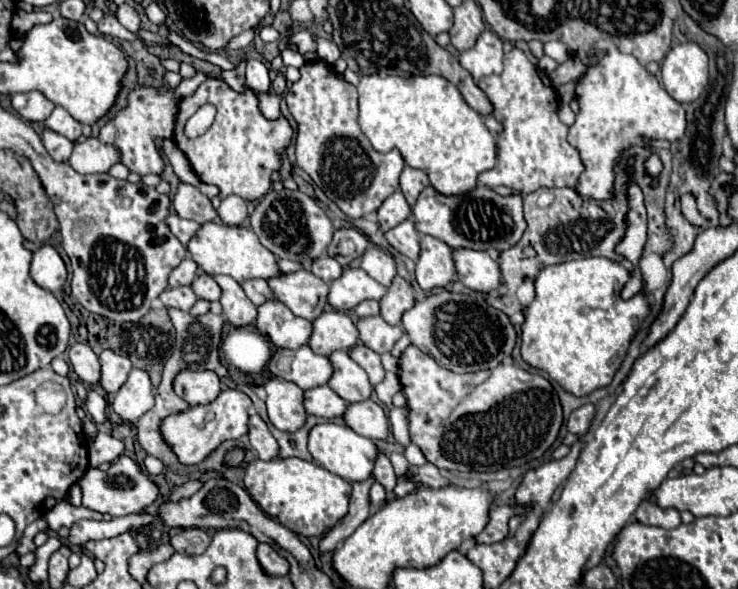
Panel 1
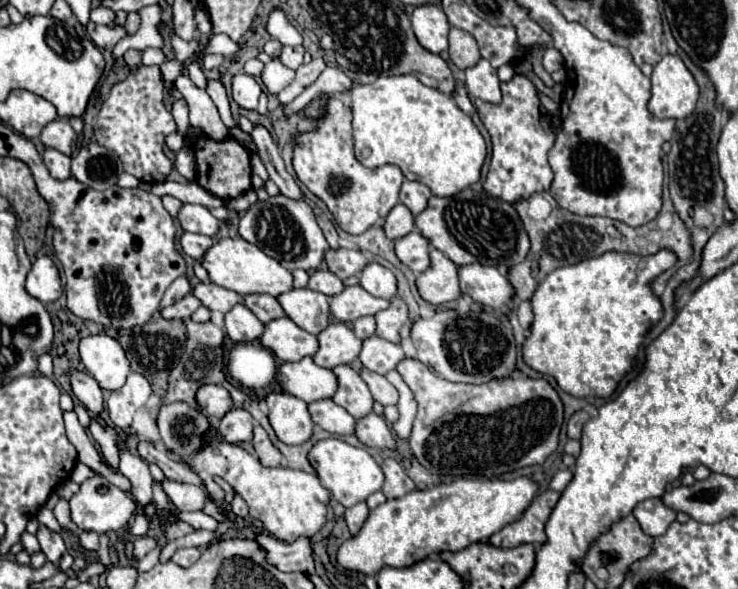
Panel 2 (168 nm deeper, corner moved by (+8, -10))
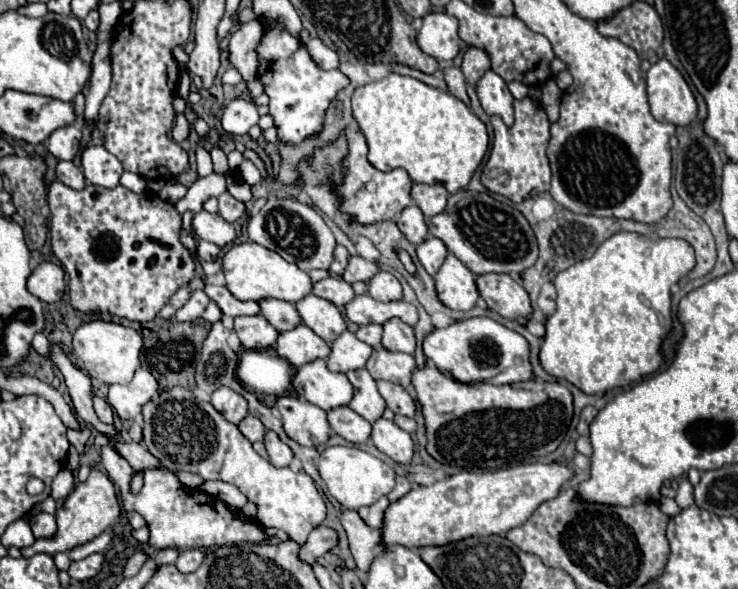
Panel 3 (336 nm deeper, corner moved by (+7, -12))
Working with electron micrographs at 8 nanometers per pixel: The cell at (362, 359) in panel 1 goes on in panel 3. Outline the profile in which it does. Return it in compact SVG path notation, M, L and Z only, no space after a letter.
M378 380L376 386L378 386L380 396L386 402L386 408L390 408L394 414L402 414L402 416L410 416L410 418L416 414L416 404L414 404L412 396L400 384Z

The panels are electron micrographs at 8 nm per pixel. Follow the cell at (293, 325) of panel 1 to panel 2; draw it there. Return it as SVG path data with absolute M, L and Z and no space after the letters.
M283 316L265 326L261 344L269 348L283 362L299 362L305 356L313 356L319 350L319 342L313 334L299 328L291 318Z

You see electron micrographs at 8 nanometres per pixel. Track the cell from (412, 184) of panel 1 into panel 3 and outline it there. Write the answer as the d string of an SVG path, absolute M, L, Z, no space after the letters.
M412 184L412 200L426 218L432 218L446 208L448 192L442 184Z

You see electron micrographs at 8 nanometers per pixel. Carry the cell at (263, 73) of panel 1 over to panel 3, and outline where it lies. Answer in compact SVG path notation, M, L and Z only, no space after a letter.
M234 98L224 110L222 128L228 134L242 136L242 134L248 134L248 130L254 124L258 124L258 120L260 120L260 114L258 114L258 108L256 108L254 100L250 100L250 98Z

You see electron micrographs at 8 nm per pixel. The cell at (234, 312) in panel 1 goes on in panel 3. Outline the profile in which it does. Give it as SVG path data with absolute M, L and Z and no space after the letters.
M256 314L256 316L238 316L234 320L234 330L240 338L240 344L244 348L252 348L252 350L262 350L262 348L270 348L276 344L278 338L278 330L272 328L264 316Z

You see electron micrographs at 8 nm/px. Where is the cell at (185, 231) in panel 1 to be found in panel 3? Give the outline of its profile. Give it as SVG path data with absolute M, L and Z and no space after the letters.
M200 240L198 246L196 246L196 252L198 252L200 260L214 260L220 254L220 248L216 244L212 244L212 242Z

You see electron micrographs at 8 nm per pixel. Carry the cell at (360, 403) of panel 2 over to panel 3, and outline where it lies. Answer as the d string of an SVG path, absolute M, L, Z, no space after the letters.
M366 368L352 370L346 376L348 376L350 384L354 386L354 396L348 402L348 408L352 408L356 414L366 418L368 422L376 422L382 416L382 412L386 408L386 402L378 394L374 378L368 374Z

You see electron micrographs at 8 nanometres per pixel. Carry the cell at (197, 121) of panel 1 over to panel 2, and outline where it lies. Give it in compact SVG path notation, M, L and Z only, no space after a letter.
M181 74L175 80L175 88L183 94L183 98L189 104L189 122L195 128L201 128L210 138L221 141L229 136L229 130L221 122L217 108L209 94L205 90L195 88L195 84L189 80L189 76Z

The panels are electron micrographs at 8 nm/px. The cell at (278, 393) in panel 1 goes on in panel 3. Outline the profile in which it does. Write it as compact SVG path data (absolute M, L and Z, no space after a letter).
M283 395L276 400L282 414L284 432L302 446L318 446L328 440L330 426L326 412L297 395Z

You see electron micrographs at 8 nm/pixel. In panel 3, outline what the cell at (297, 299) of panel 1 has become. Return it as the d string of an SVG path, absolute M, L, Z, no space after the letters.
M308 294L308 296L304 296L304 300L298 300L294 306L296 306L302 322L326 342L332 342L346 330L346 322L344 322L344 316L338 310L338 306L334 306L332 302L320 298L320 296Z

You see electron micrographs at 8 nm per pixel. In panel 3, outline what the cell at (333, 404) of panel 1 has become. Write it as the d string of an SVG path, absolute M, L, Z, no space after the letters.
M338 406L326 412L330 428L340 434L344 440L362 444L370 438L370 422L366 422L362 416L358 416L348 406Z

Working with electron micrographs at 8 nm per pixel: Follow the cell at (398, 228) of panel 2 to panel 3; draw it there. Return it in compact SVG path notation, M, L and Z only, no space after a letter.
M410 204L408 208L404 208L404 212L396 218L396 226L400 228L400 232L404 232L406 240L412 244L420 244L428 234L424 214L416 204Z

